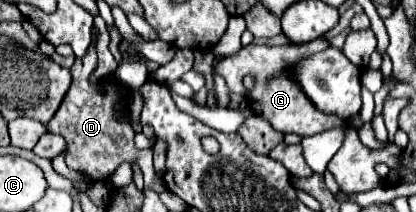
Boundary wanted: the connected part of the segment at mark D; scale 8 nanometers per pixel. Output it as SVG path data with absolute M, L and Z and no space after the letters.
M92 28L92 42L88 46L88 52L82 58L76 58L76 62L72 66L72 86L70 86L68 94L64 96L64 102L60 104L60 108L54 114L52 122L48 122L46 132L60 134L60 136L66 138L68 150L66 150L64 160L66 160L68 168L86 172L94 180L104 180L122 162L138 162L142 172L144 172L146 188L150 188L150 190L154 190L158 194L164 192L166 186L162 182L162 176L158 176L154 166L152 166L152 154L140 154L140 150L134 146L130 122L120 120L116 116L116 110L114 110L118 100L126 102L126 106L128 106L128 102L132 98L132 88L128 88L124 82L116 80L114 76L102 78L98 82L92 82L90 74L94 72L96 64L98 64L96 30Z

